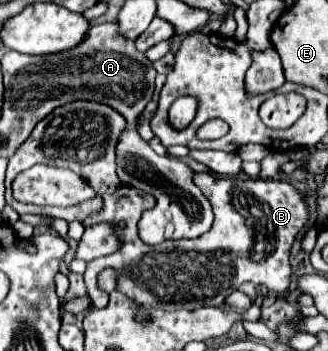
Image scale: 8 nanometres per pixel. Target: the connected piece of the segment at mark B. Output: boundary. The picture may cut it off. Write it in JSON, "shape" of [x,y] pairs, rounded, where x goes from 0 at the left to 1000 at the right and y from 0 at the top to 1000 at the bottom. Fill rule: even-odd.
{"shape":[[[625,490],[595,496],[588,513],[637,564],[655,604],[643,655],[588,684],[509,684],[485,701],[448,701],[418,672],[418,632],[436,598],[473,587],[473,564],[393,530],[369,530],[351,553],[314,558],[296,638],[357,638],[375,627],[387,650],[369,661],[381,695],[363,718],[296,735],[265,758],[259,809],[290,877],[326,872],[326,843],[314,849],[296,815],[296,786],[326,758],[363,775],[357,826],[436,883],[595,883],[607,872],[674,872],[741,803],[808,809],[851,838],[875,832],[887,803],[881,718],[942,621],[942,593],[918,547],[863,513],[771,513],[759,501],[662,501]],[[710,564],[729,564],[729,604],[710,587]]]}

